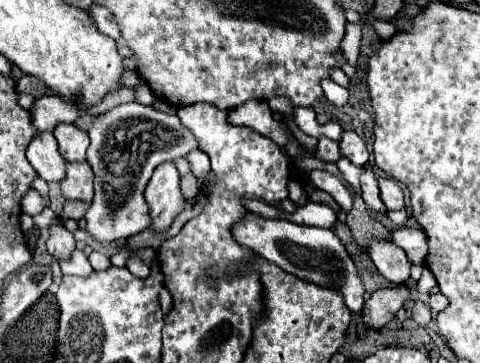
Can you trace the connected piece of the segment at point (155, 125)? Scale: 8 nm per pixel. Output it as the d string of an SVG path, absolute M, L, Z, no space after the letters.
M125 103L93 117L87 161L95 173L95 197L85 215L87 231L97 241L129 239L151 227L145 187L157 165L187 155L197 147L195 137L177 115L155 111L141 103Z

